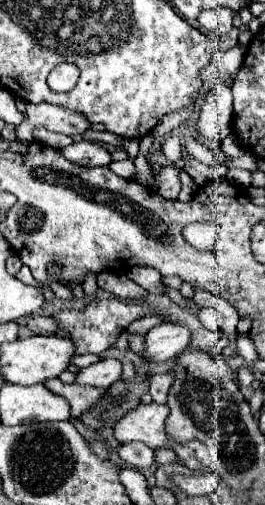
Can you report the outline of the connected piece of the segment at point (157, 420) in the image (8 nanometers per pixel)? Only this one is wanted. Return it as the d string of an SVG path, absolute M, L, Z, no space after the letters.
M142 404L130 412L126 412L116 424L114 424L114 438L120 444L128 442L144 442L150 448L168 448L166 432L164 432L164 420L168 416L166 404Z

